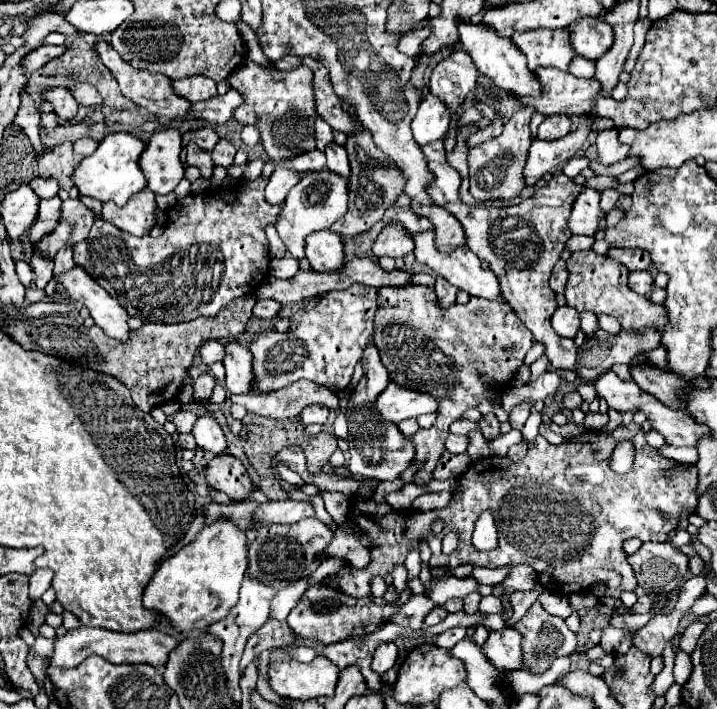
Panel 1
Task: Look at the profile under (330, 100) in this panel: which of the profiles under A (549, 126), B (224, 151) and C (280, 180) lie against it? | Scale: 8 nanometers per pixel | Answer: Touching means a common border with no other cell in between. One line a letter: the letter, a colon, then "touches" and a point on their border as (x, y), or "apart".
A: apart
B: apart
C: apart

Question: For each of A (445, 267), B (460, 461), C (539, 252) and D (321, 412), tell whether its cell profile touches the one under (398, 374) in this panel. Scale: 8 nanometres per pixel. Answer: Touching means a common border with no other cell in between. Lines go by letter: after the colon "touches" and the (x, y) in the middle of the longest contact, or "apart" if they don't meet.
A: touches (487, 299)
B: touches (437, 463)
C: touches (521, 321)
D: apart

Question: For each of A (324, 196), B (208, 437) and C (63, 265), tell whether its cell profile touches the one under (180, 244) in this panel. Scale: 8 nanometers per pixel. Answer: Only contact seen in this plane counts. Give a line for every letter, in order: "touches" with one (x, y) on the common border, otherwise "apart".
A: touches (279, 213)
B: apart
C: touches (73, 257)

